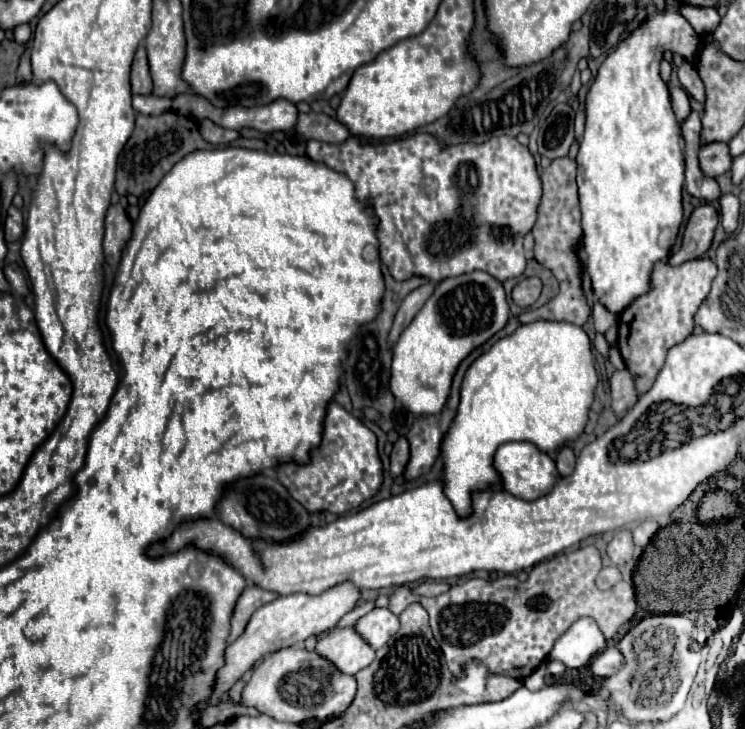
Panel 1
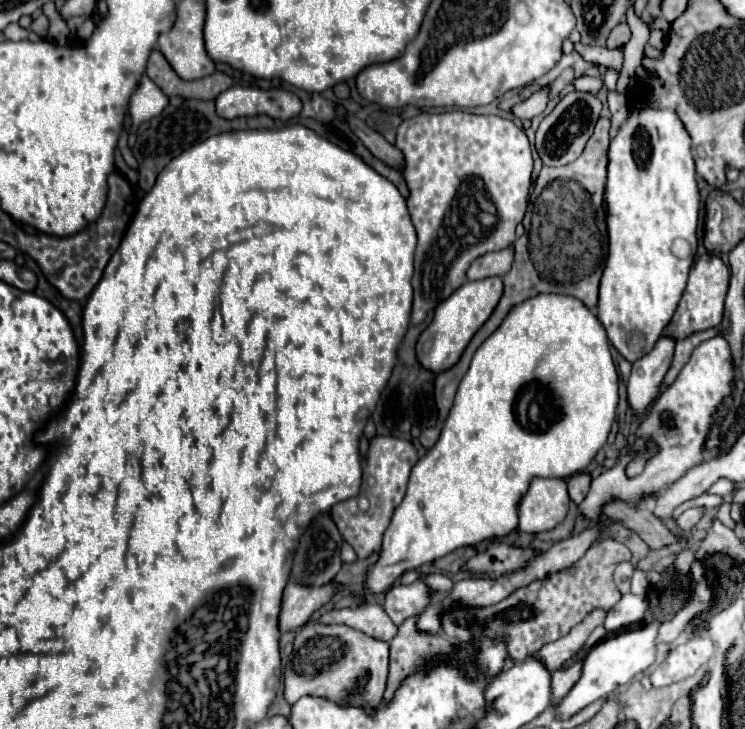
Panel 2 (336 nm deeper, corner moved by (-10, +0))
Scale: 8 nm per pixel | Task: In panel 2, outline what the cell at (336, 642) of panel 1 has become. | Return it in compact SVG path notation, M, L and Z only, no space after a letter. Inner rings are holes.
M369 602L361 604L357 608L343 608L343 610L331 610L321 616L323 624L347 624L371 638L391 642L397 634L397 626L391 622L391 618L385 614L383 606Z

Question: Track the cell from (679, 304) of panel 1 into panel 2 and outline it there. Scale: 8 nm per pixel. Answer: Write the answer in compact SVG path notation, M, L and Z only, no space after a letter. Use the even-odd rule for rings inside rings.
M703 254L691 266L683 298L681 298L681 302L679 302L679 306L677 306L677 310L675 310L675 314L663 334L671 336L673 340L685 340L687 336L691 336L695 332L721 326L727 286L729 286L729 268L725 266L725 262L717 254Z

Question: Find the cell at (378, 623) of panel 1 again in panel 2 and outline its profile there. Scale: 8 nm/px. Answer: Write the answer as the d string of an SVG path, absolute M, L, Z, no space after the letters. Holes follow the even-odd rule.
M413 582L409 586L391 586L385 594L385 612L395 626L403 624L409 616L421 614L431 602L431 592L423 582Z

